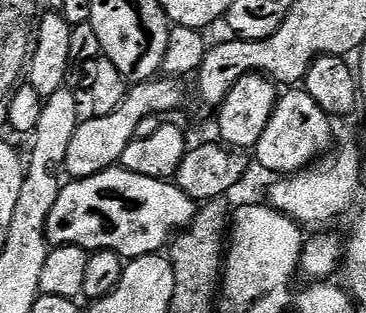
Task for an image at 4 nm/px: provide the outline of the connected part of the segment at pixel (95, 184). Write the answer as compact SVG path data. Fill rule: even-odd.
M114 165L108 171L62 186L47 217L45 238L53 247L75 245L90 253L114 251L128 261L158 254L192 221L197 209L198 204L180 191L176 182L143 177Z

